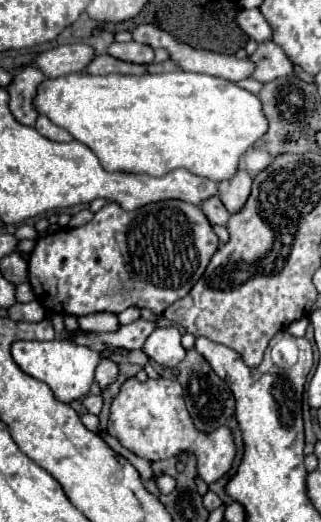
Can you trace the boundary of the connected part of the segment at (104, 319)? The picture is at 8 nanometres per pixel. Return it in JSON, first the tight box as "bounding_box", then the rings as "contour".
{"bounding_box":[77,313,119,331],"contour":[[[91,313],[91,315],[79,317],[77,323],[79,323],[79,329],[83,331],[115,331],[115,327],[119,327],[117,317],[111,313]]]}

